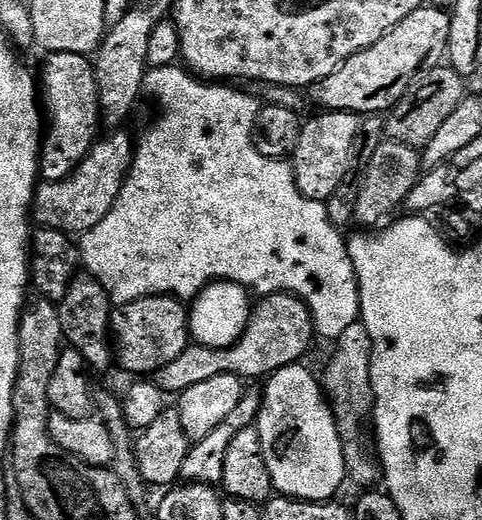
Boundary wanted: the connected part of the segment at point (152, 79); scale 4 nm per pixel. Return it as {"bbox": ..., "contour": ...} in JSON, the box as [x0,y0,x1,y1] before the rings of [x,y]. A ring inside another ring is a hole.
{"bbox":[77,65,361,341],"contour":[[[179,65],[148,70],[147,76],[143,79],[143,90],[159,102],[159,120],[144,133],[143,140],[141,138],[138,140],[131,172],[127,174],[125,185],[117,201],[113,201],[113,209],[109,209],[105,221],[101,221],[101,225],[89,229],[89,233],[81,236],[77,251],[81,256],[82,266],[83,263],[87,266],[86,274],[107,290],[107,296],[115,305],[147,299],[150,295],[169,295],[180,301],[191,301],[200,291],[204,291],[210,283],[216,281],[235,283],[236,286],[246,288],[248,292],[259,297],[295,295],[311,310],[315,335],[318,338],[338,341],[345,333],[345,329],[349,329],[349,325],[353,325],[361,315],[359,281],[355,278],[351,258],[347,256],[346,242],[342,238],[339,240],[340,232],[329,221],[326,203],[313,203],[299,192],[290,162],[266,159],[259,155],[258,149],[255,148],[255,120],[259,118],[261,103],[247,95],[241,95],[231,87],[234,86],[202,85],[198,78]]]}

